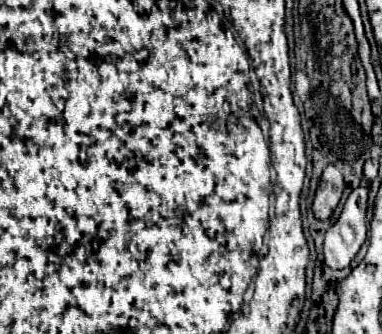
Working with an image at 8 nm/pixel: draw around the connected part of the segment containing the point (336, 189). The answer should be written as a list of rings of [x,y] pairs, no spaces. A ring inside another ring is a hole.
[[[333,163],[327,165],[321,175],[321,181],[319,181],[319,187],[315,193],[315,201],[313,201],[313,213],[317,219],[327,221],[333,215],[335,207],[341,201],[343,189],[345,189],[345,181],[343,181],[341,171]]]

